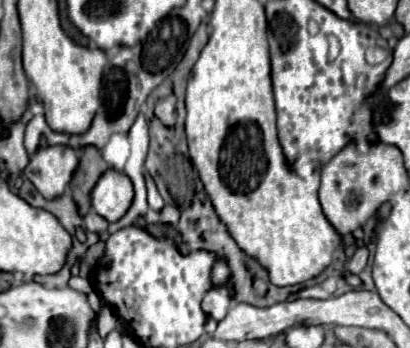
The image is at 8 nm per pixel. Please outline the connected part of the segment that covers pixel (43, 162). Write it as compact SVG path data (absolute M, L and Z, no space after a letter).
M47 146L29 160L23 174L35 184L39 194L45 198L57 198L67 188L77 164L79 152L75 148Z

